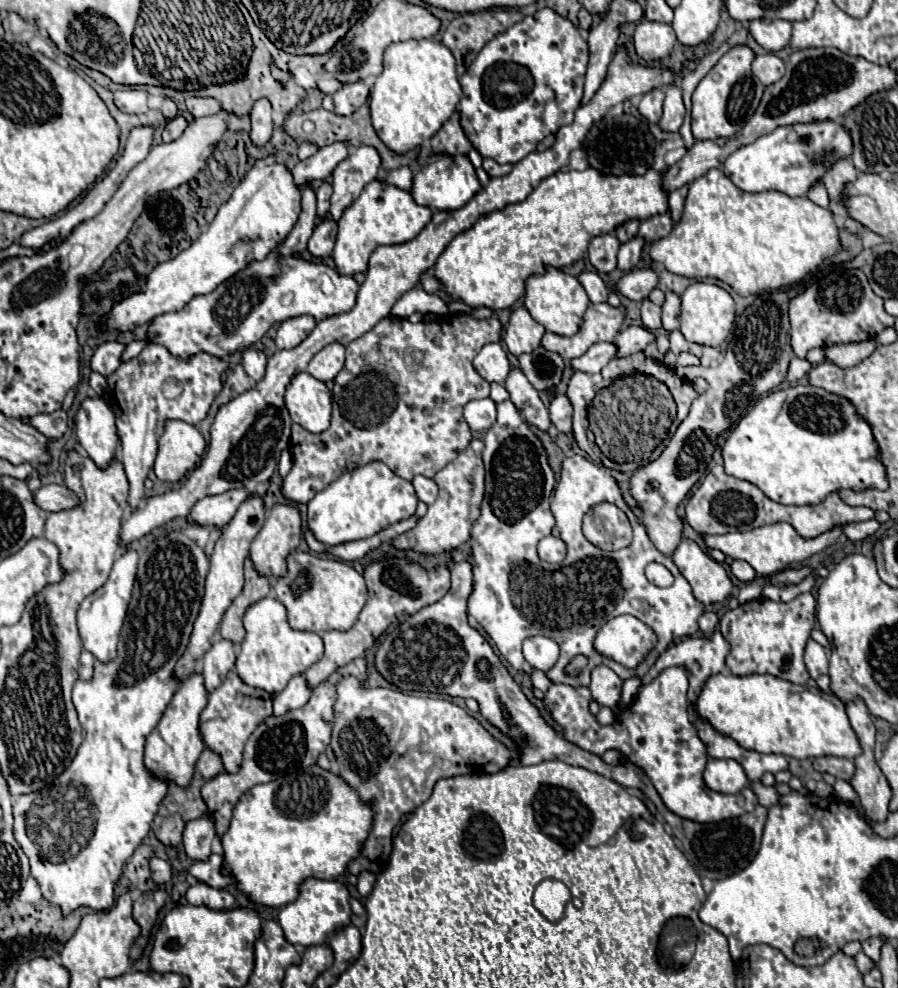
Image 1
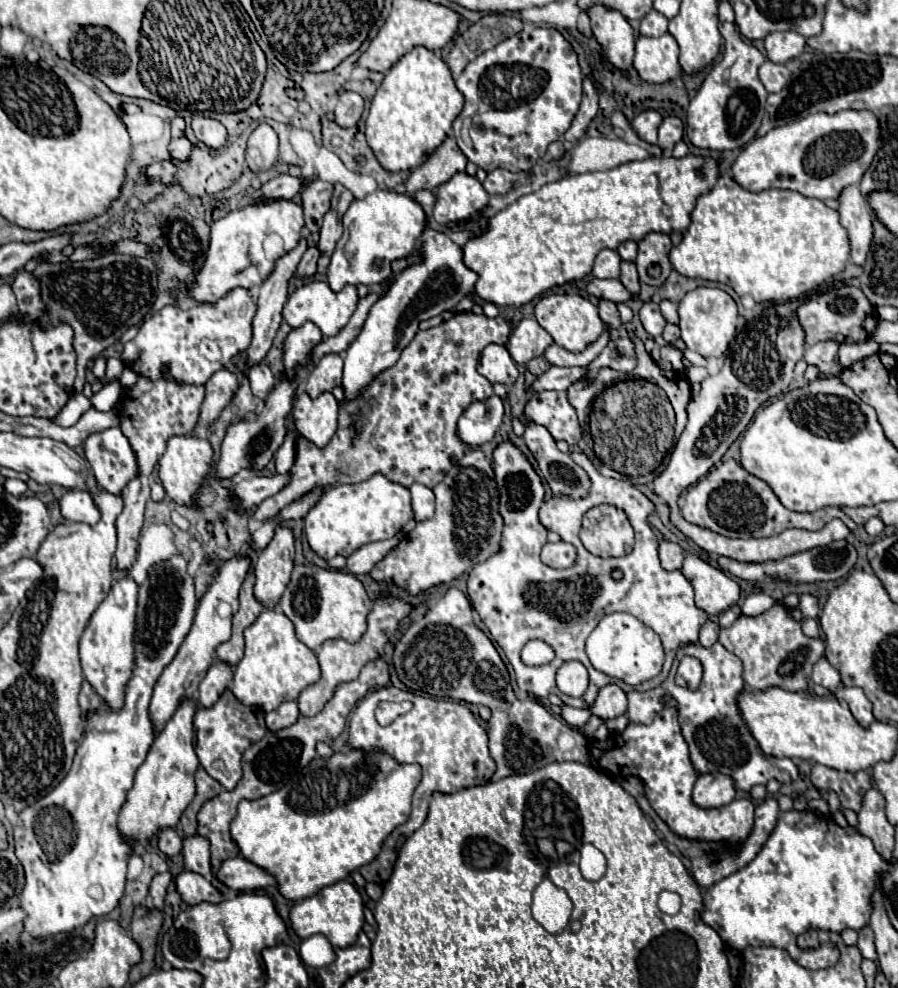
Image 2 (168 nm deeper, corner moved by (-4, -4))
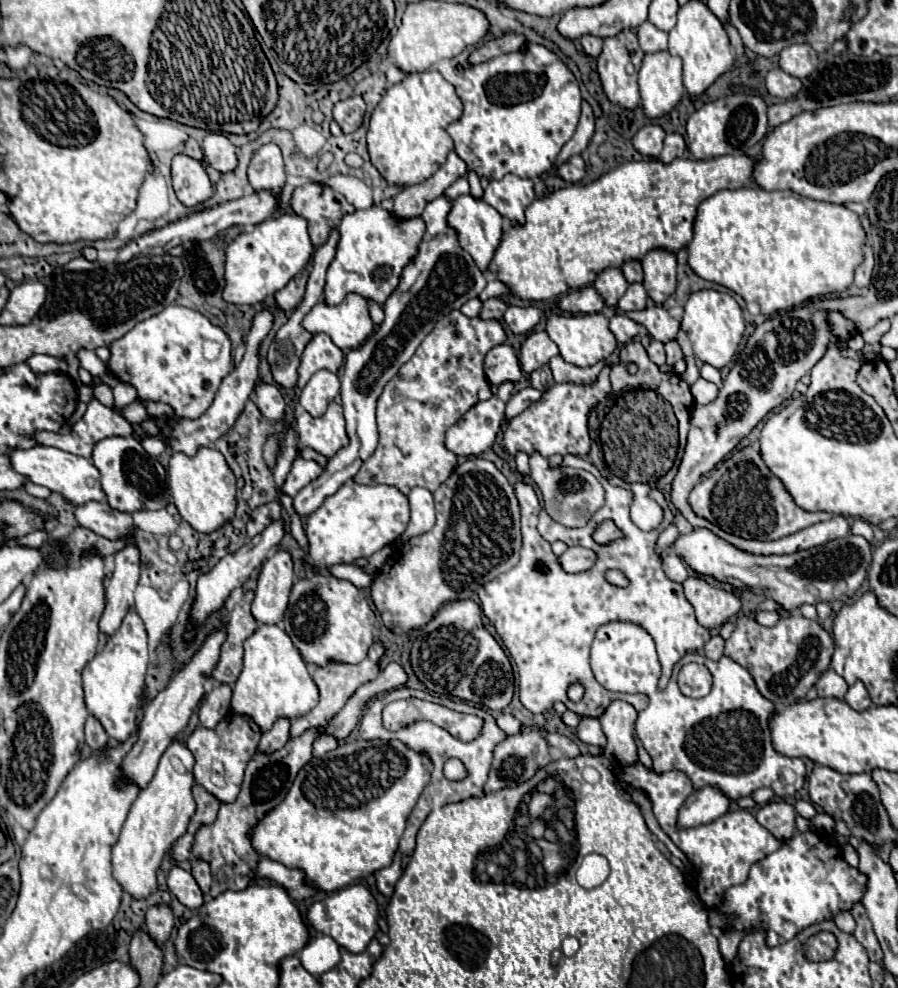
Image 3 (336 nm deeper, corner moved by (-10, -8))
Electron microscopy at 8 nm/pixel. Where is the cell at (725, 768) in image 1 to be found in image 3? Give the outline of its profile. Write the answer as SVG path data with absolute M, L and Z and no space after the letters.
M700 788L694 790L686 802L680 808L678 814L678 826L690 828L690 826L700 826L716 820L718 816L726 814L730 808L728 796L722 796L718 788Z

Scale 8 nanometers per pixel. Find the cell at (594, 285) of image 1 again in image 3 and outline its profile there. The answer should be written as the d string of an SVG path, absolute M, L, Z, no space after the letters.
M618 312L618 314L614 314L614 316L610 318L610 330L612 330L612 334L616 336L616 340L622 342L622 344L626 344L626 342L634 340L638 334L642 334L642 326L636 324L634 320L630 320L630 318L628 318L626 314L622 314L622 312Z

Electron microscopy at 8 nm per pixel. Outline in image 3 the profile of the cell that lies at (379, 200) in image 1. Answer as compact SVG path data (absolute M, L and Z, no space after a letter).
M372 206L368 210L346 214L338 230L338 252L326 274L326 304L340 304L346 294L356 292L364 298L376 300L382 306L390 292L394 292L398 286L404 266L418 252L418 244L422 242L426 226L422 224L422 218L396 218L392 210Z

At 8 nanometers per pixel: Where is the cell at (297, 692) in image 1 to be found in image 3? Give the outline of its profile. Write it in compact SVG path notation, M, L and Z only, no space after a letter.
M278 718L274 722L274 726L262 734L258 750L260 752L274 752L274 750L282 748L288 740L290 740L290 720Z

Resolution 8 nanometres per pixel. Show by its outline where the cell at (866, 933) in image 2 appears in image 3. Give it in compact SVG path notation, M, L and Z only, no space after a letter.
M856 904L856 906L852 908L852 916L854 916L854 920L856 920L854 938L866 948L868 958L870 958L872 962L878 962L878 964L880 964L880 962L882 962L882 948L880 948L880 944L878 944L878 940L876 940L876 934L874 934L874 930L872 930L872 924L870 924L866 912L864 912L864 906L862 906L862 904Z

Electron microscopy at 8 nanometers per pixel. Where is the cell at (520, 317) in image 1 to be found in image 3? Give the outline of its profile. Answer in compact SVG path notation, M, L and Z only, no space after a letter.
M534 330L528 334L528 338L522 342L520 348L520 364L524 372L534 372L550 362L552 356L558 354L558 346L548 338L544 330Z

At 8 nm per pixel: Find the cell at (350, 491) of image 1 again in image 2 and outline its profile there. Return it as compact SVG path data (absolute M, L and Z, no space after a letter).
M376 474L366 482L330 486L322 494L316 508L304 516L304 532L310 548L320 558L330 560L338 554L350 556L368 542L396 536L410 518L410 492L400 484L392 484L382 474Z

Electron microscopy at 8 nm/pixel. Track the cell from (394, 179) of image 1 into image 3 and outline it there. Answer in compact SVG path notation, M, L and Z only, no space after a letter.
M460 178L458 182L454 182L446 192L444 192L444 196L452 202L452 200L456 200L460 194L466 194L468 192L468 180L466 178Z

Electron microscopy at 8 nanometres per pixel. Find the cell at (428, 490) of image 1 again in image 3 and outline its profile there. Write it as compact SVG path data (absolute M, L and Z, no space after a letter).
M412 488L412 492L408 494L408 500L410 500L410 524L402 534L402 540L428 532L434 526L434 516L436 516L434 498L430 490Z

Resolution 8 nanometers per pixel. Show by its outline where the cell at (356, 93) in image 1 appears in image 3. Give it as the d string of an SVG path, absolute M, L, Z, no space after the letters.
M350 96L334 106L334 120L340 124L342 132L354 132L360 128L366 112L366 102L360 96Z

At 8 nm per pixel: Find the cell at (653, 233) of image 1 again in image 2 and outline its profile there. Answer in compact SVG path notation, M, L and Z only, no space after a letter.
M652 232L642 242L638 242L638 258L636 268L640 274L640 282L648 286L662 286L668 278L672 264L668 260L668 252L672 248L668 234Z

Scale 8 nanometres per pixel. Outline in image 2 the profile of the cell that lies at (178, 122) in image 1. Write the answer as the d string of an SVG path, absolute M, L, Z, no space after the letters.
M174 138L174 140L170 142L170 148L168 148L170 156L172 156L174 160L178 160L178 162L188 162L190 150L192 150L192 144L188 142L188 138Z

